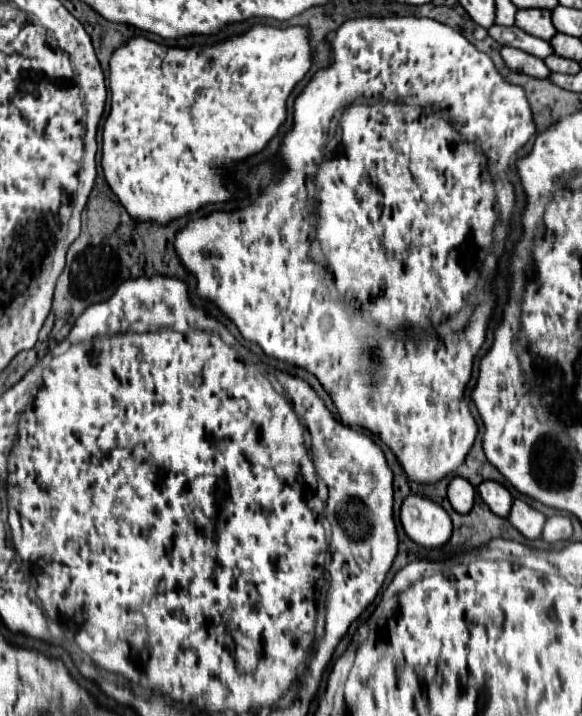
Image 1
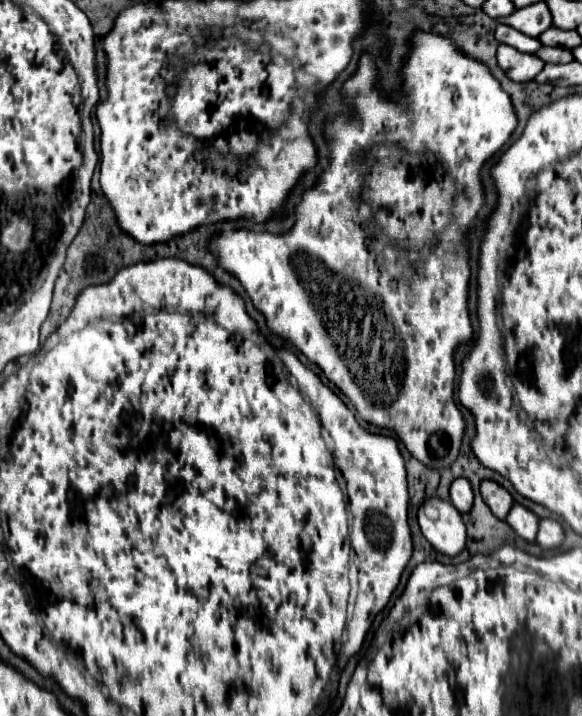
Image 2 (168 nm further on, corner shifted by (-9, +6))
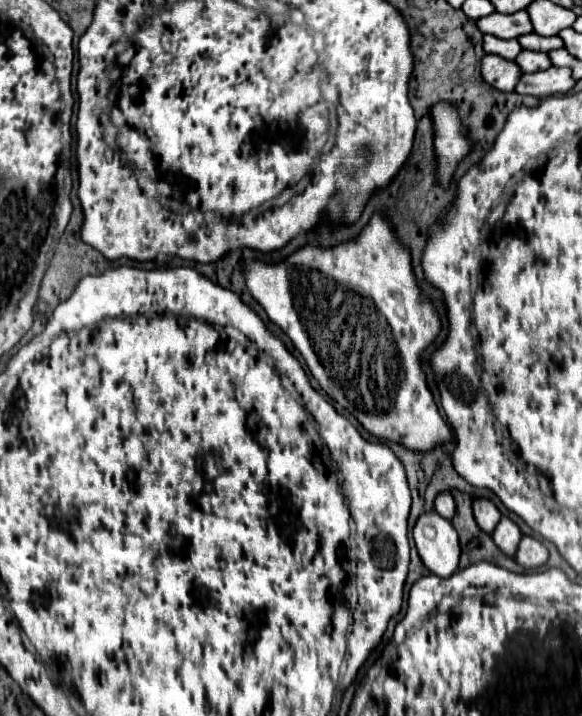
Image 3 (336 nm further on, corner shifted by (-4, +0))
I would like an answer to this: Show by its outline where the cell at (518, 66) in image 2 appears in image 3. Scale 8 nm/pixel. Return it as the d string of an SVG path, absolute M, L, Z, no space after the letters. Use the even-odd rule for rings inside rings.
M489 54L481 60L481 76L489 86L501 92L511 92L521 78L521 70L515 62Z

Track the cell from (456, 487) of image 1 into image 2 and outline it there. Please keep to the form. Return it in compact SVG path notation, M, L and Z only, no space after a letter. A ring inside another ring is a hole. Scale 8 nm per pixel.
M456 478L450 488L450 502L458 508L458 512L468 512L474 502L472 486L466 478Z

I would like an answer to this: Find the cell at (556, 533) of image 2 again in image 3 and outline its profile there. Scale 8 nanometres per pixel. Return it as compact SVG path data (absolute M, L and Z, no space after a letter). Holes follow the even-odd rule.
M523 536L519 548L515 552L515 562L523 568L539 568L547 562L549 552L547 548L533 536Z

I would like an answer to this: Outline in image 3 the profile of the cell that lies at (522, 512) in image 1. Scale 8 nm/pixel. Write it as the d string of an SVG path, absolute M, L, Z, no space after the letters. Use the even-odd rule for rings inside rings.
M501 518L501 522L497 524L497 528L491 534L493 542L497 544L497 548L505 554L505 556L515 556L517 544L521 542L521 530L517 528L517 524L509 518Z

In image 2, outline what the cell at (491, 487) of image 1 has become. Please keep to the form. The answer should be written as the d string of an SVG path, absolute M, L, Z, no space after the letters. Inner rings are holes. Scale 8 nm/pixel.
M482 480L480 492L484 496L484 502L494 512L494 516L504 520L508 516L510 508L512 508L512 496L510 496L510 492L504 486L496 484L494 480Z

